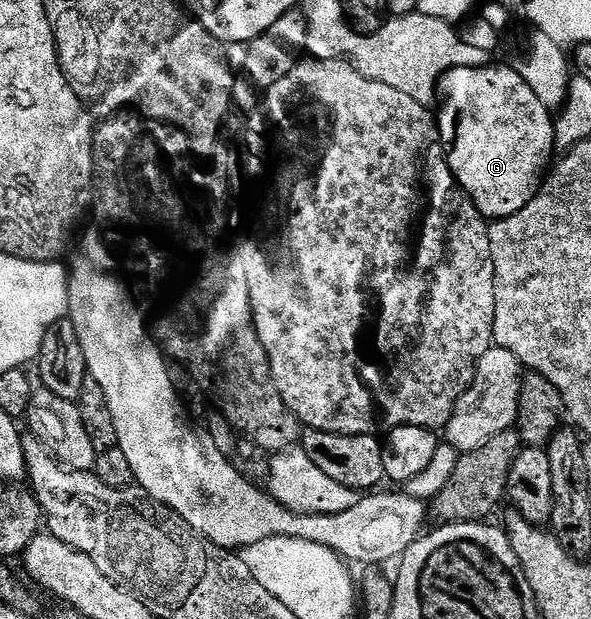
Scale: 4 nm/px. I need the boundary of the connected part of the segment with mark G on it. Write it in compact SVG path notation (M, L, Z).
M509 67L459 68L441 76L436 86L435 118L445 147L445 159L457 184L477 206L486 220L506 219L537 195L547 174L547 168L554 162L555 119L546 100L527 85L520 70Z

